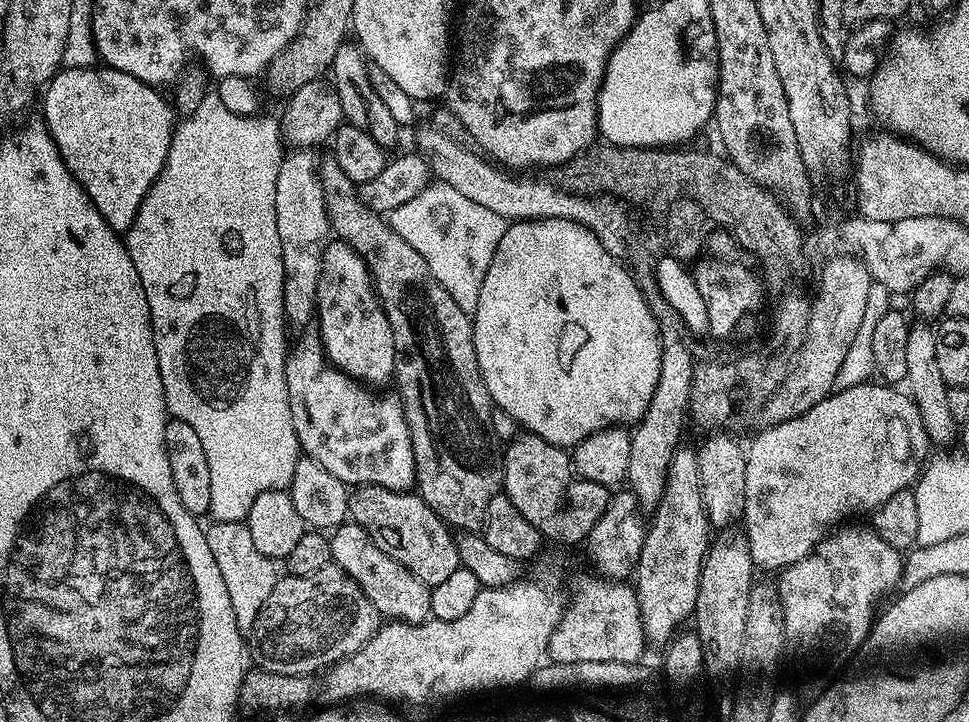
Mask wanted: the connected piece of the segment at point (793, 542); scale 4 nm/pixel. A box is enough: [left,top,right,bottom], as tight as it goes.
[742,382,930,570]

